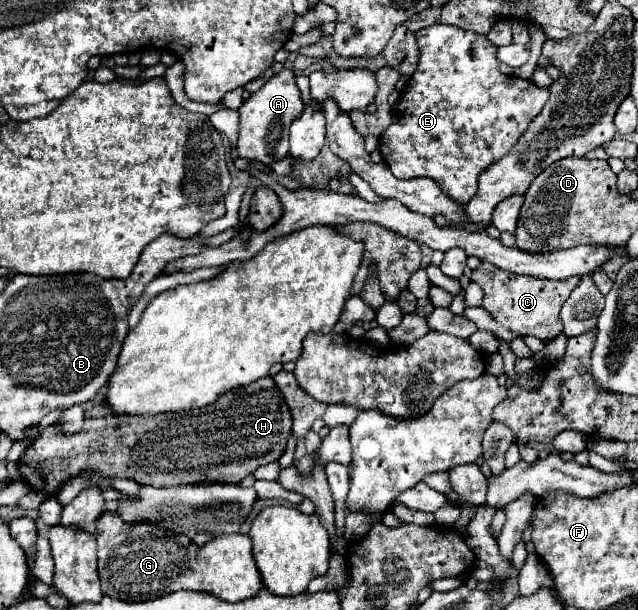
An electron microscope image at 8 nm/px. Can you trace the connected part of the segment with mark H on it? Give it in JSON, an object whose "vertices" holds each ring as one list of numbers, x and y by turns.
{"vertices":[[270,376,260,378,248,386,234,388,222,394,214,404,186,414,154,414,154,416,118,416,104,402,84,414,84,426,76,434,64,434,60,424,50,424,42,434,28,446,18,462,20,478,44,496,56,496,64,484,68,484,82,470,94,470,110,478,130,478,138,484,154,488,178,486,178,484,200,484,200,482,228,482,236,484,258,466,270,464,282,456,286,442,292,436,290,412,286,408,282,392,276,388]]}

